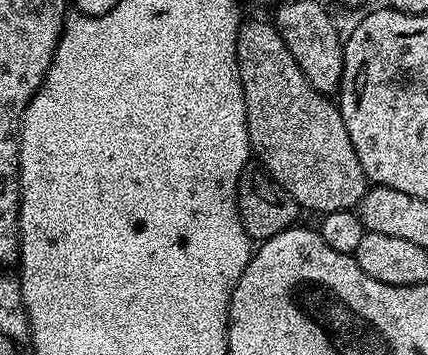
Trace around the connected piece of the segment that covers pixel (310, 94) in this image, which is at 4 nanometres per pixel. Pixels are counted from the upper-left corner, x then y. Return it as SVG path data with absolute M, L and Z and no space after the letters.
M243 21L239 25L236 60L253 157L274 177L276 184L284 188L284 192L297 200L303 211L318 210L317 213L323 215L337 210L354 210L358 201L366 195L368 179L356 156L356 148L352 148L352 140L348 136L344 116L338 111L337 101L308 84L304 72L300 72L300 64L292 60L292 52L288 52L288 44L284 44L273 21Z

